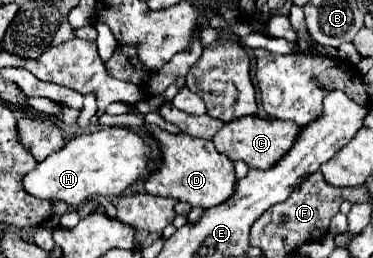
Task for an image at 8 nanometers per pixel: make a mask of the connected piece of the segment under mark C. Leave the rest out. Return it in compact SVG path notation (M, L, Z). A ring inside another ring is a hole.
M243 116L223 124L223 128L213 136L215 148L229 156L233 162L243 160L249 168L269 170L275 166L291 148L297 136L301 134L301 126L289 120L275 120L275 118L259 118L259 116Z

